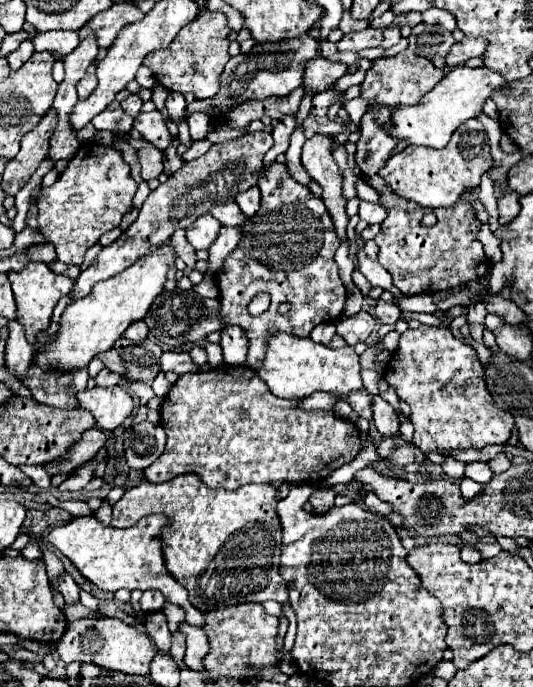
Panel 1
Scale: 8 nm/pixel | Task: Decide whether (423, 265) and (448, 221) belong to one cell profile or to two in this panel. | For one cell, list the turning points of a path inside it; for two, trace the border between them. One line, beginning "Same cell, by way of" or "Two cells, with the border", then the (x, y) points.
Same cell, by way of (440, 244)

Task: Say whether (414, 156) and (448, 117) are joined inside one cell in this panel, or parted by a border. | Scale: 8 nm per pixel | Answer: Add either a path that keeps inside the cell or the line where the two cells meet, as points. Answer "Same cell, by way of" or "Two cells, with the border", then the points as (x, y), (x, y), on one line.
Two cells, with the border (410, 144), (438, 150), (444, 149), (451, 140), (453, 133), (463, 123), (466, 123), (469, 119), (477, 118)

